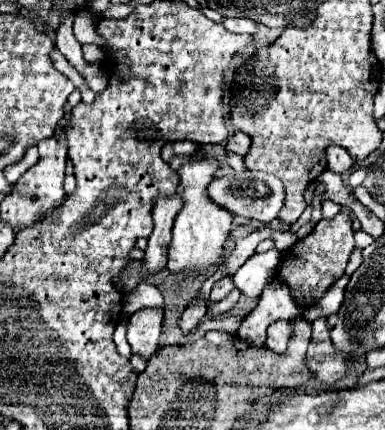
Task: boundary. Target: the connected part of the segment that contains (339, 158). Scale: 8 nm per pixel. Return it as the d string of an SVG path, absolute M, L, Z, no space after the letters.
M330 146L326 149L328 155L328 169L342 175L354 167L354 161L350 159L350 153L340 146Z

